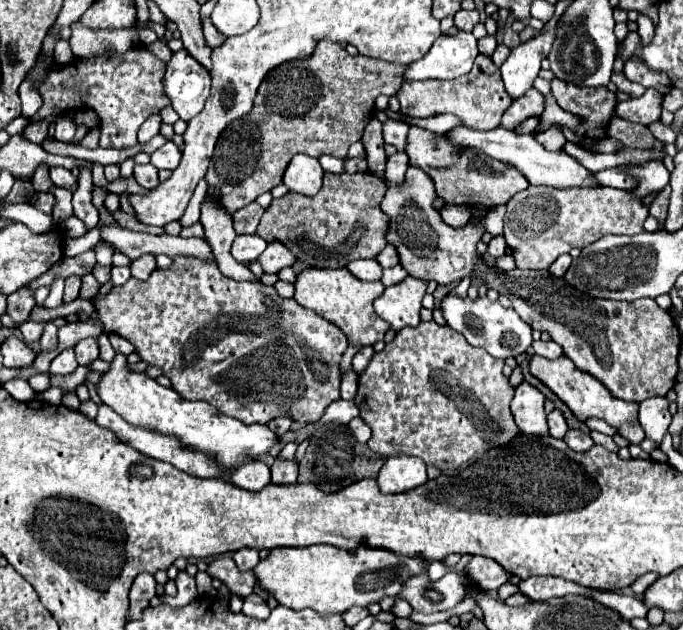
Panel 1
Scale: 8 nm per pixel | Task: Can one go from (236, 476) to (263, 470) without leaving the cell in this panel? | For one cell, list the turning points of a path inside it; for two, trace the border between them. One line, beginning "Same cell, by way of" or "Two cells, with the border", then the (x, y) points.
Same cell, by way of (249, 471)

